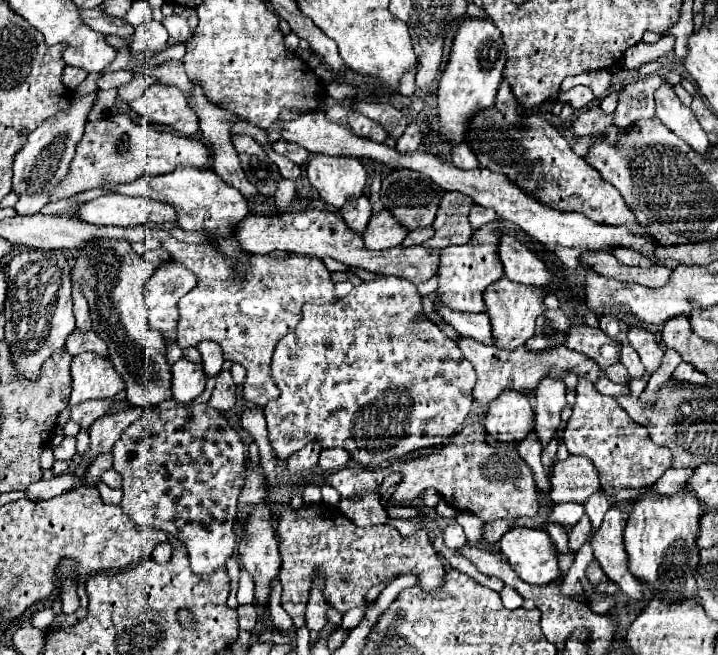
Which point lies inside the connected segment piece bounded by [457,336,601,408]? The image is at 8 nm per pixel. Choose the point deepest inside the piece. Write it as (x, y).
(496, 369)

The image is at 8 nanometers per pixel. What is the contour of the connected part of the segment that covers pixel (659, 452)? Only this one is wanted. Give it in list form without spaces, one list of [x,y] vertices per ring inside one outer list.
[[[579,376],[575,390],[577,402],[563,432],[563,442],[569,452],[587,456],[595,464],[601,478],[601,490],[605,494],[615,494],[623,488],[653,486],[671,466],[671,450],[655,446],[647,434],[647,428],[631,422],[629,414],[617,406],[615,398],[599,394],[587,378]]]

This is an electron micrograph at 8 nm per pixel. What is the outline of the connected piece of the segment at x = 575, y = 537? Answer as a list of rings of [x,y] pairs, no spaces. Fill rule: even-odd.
[[[583,514],[583,518],[569,532],[569,546],[571,546],[571,550],[579,550],[581,544],[589,538],[589,534],[591,534],[591,522],[589,522],[589,516]]]

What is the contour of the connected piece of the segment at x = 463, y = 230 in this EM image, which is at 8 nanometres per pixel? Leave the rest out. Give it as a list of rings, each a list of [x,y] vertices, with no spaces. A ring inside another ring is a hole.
[[[445,192],[443,200],[439,204],[437,218],[433,222],[435,236],[427,240],[423,246],[425,248],[447,248],[455,244],[465,244],[469,242],[473,228],[467,220],[469,210],[471,210],[471,198],[459,192]]]

